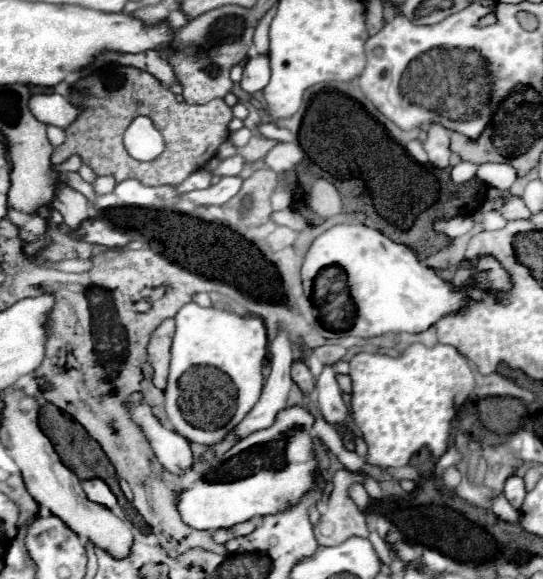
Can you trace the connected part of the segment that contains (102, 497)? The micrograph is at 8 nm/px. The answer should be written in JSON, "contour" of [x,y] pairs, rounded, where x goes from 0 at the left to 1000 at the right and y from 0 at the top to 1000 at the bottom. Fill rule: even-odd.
{"contour":[[[158,827],[158,831],[151,831],[151,845],[158,848],[158,855],[162,855],[166,865],[188,869],[188,872],[195,872],[199,879],[206,879],[214,889],[228,893],[225,876],[217,872],[214,855],[203,848],[203,841],[195,838],[192,827]]]}

